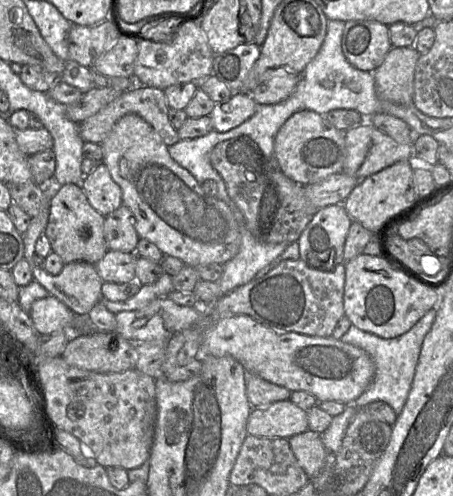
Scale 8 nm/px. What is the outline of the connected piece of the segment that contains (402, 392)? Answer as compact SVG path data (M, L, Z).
M430 309L409 331L396 338L381 338L351 325L340 340L366 351L375 365L373 380L353 402L355 407L363 408L369 403L383 401L391 406L397 415L401 413L411 389L424 338L430 331L436 315L437 311Z

